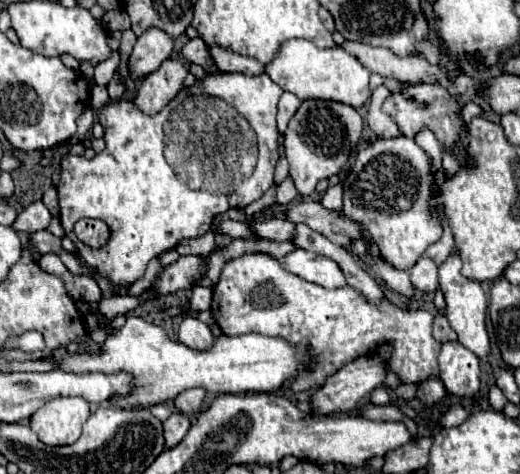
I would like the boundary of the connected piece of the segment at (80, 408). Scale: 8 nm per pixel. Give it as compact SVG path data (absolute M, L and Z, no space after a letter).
M56 398L30 416L30 428L48 446L74 444L90 416L84 398Z

